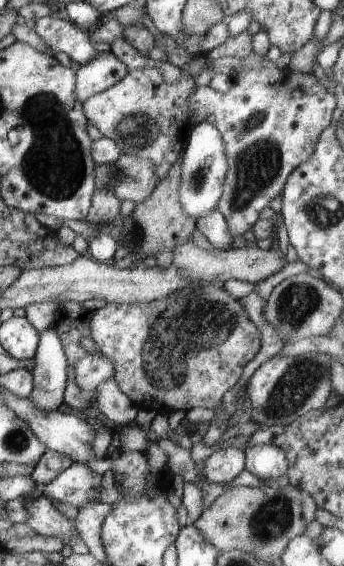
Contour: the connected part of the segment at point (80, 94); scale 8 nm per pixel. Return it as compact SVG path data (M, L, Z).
M104 49L97 57L79 67L75 74L75 95L83 103L94 94L116 85L129 71L127 65L121 63L115 54Z

